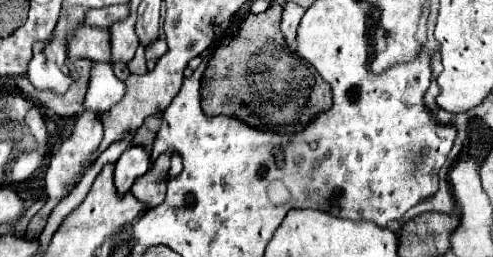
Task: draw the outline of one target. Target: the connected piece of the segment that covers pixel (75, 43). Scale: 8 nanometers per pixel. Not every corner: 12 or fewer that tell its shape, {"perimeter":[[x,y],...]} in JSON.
{"perimeter":[[79,26],[69,56],[109,60],[109,32]]}

